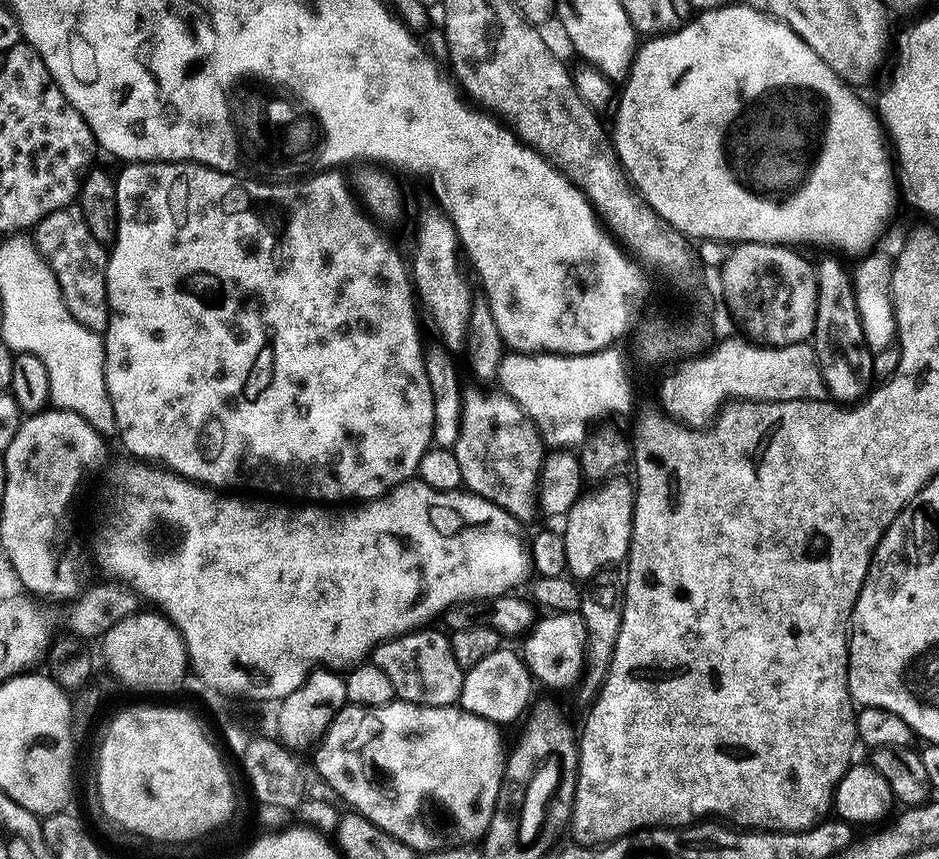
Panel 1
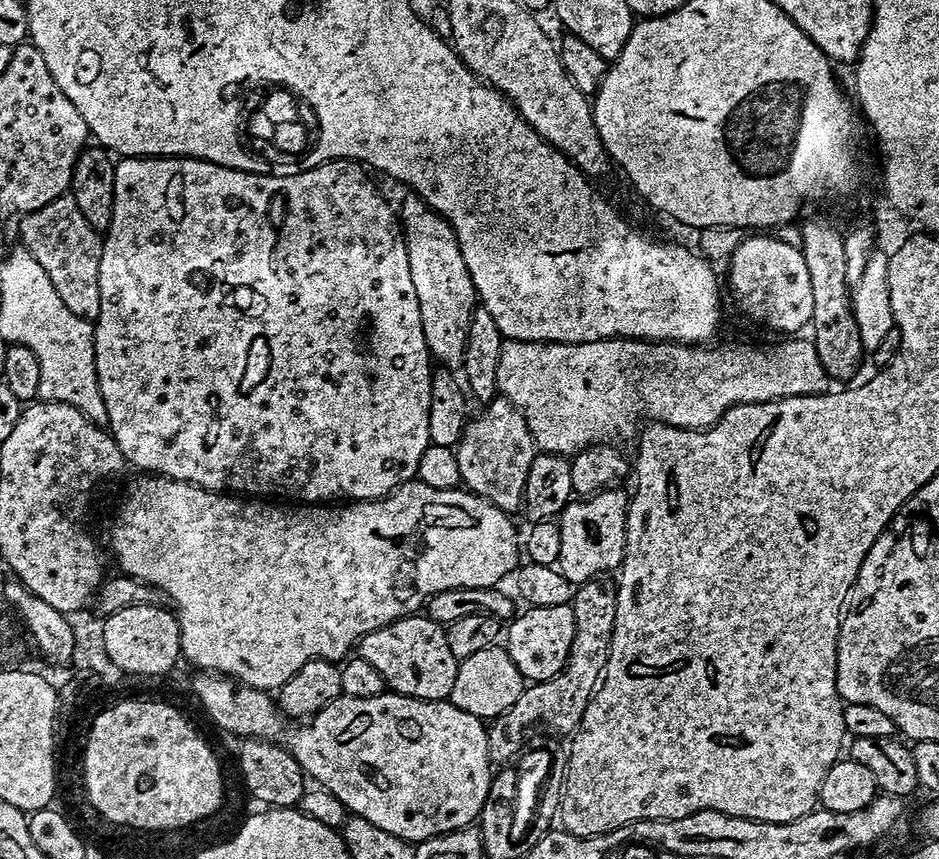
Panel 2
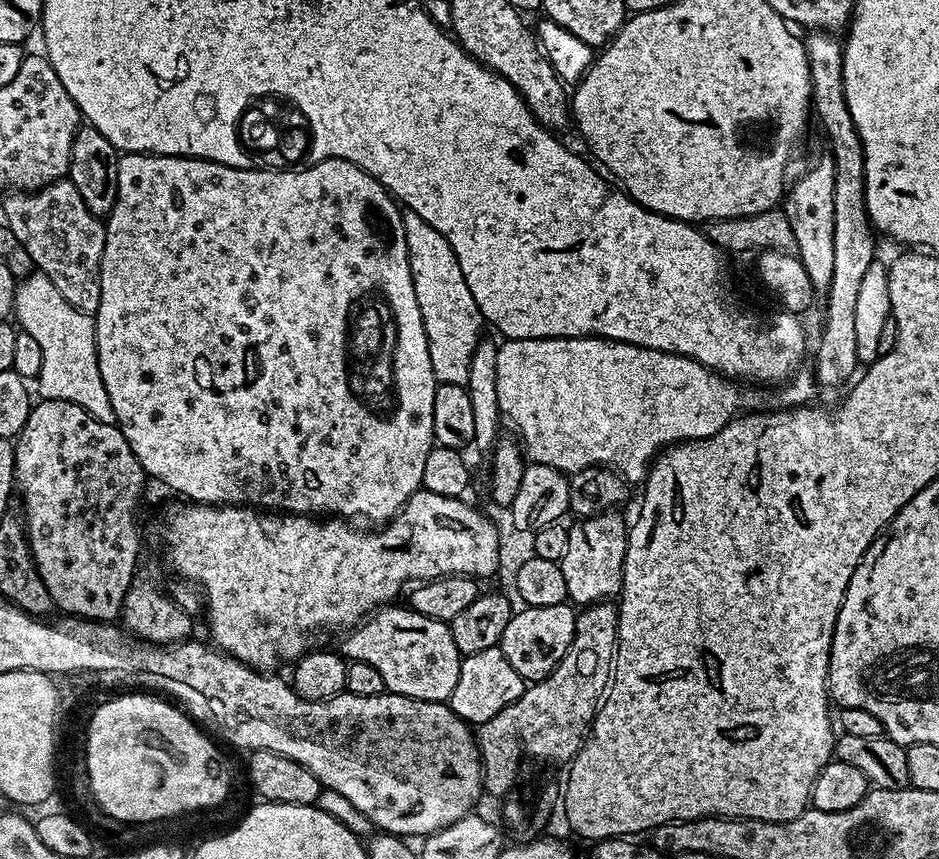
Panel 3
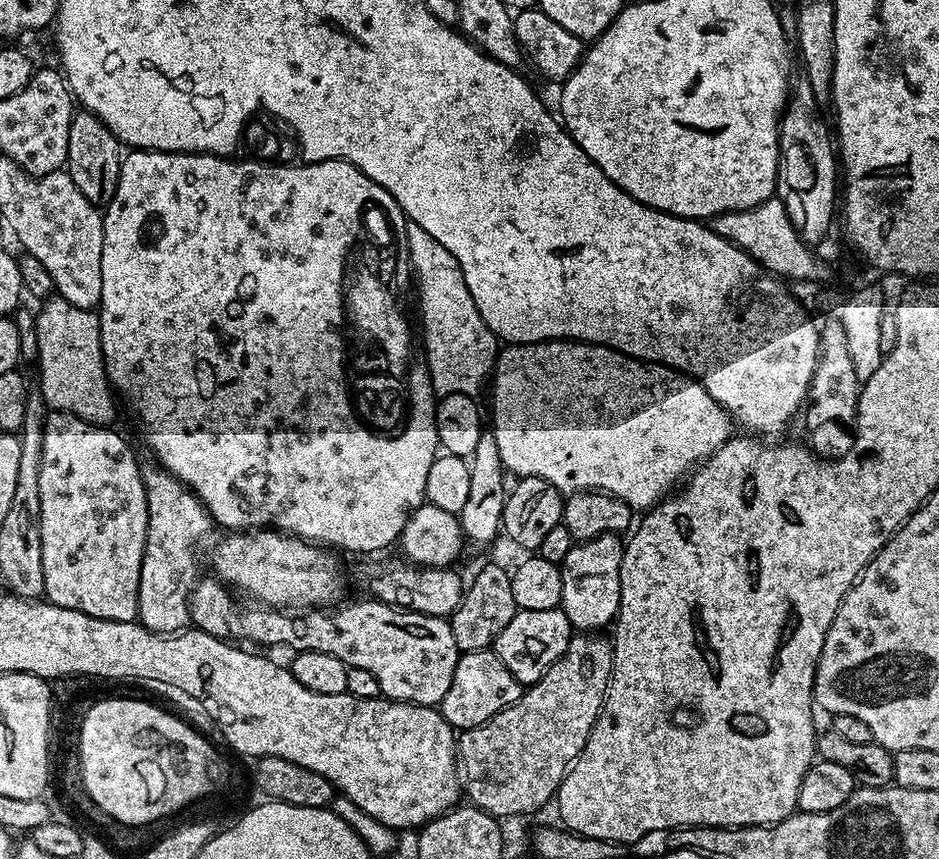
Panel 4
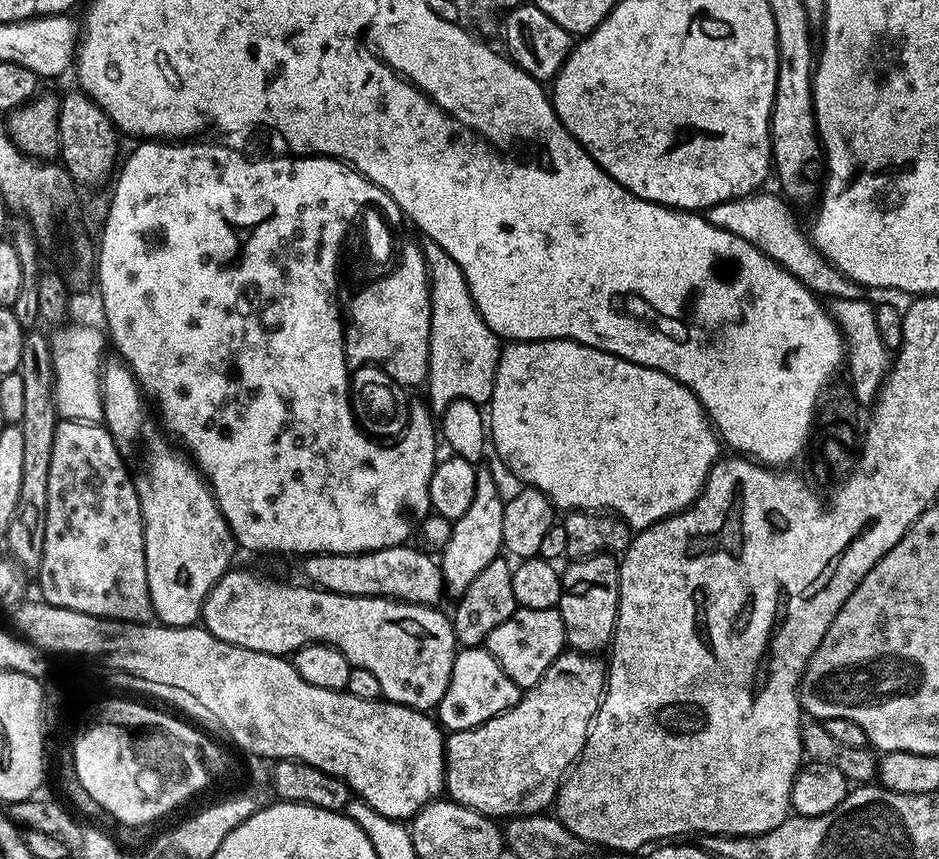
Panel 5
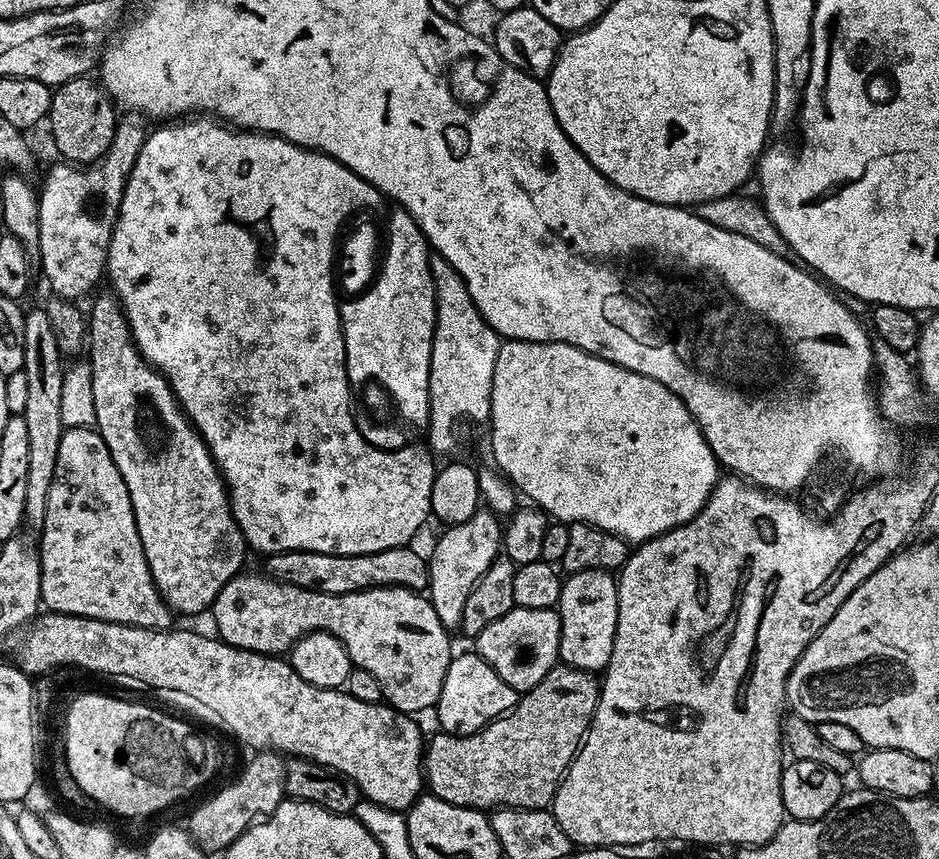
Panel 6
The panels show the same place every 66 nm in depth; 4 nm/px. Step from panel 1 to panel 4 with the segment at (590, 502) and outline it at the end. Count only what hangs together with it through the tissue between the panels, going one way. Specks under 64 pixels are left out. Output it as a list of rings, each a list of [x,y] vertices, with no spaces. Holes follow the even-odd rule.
[[[607,532],[598,538],[573,543],[570,554],[559,564],[562,594],[559,607],[576,630],[604,630],[620,611],[620,571],[625,541]]]

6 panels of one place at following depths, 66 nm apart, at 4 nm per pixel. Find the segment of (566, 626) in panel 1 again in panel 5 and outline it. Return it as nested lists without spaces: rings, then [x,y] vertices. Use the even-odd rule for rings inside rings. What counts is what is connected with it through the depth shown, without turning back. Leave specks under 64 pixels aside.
[[[517,607],[516,613],[502,626],[490,630],[486,641],[488,652],[506,670],[506,674],[522,690],[533,688],[540,681],[542,674],[556,659],[561,652],[565,651],[564,623],[559,611],[555,607],[550,609],[526,609]]]

